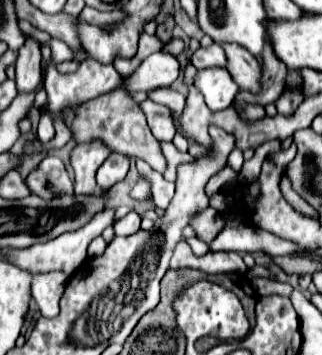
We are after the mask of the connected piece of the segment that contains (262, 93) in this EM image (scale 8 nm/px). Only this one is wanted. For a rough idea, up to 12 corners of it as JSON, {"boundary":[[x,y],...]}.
{"boundary":[[270,43],[260,59],[260,91],[240,91],[236,101],[268,105],[282,93],[288,73]]}

